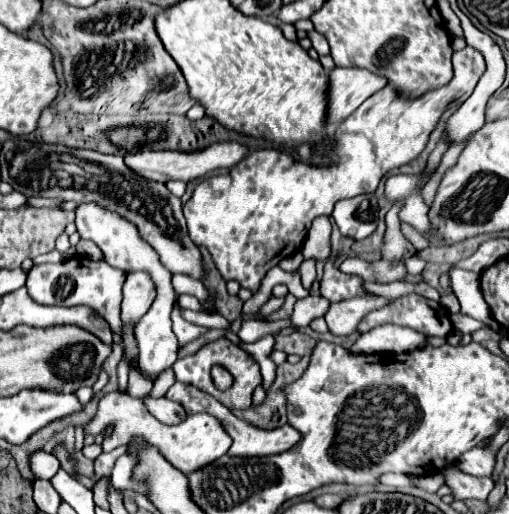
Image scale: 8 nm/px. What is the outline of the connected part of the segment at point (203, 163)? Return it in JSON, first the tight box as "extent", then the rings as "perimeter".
{"extent":[124,142,246,184],"perimeter":[[[218,142],[218,144],[208,146],[202,152],[182,152],[177,150],[154,151],[145,147],[136,152],[128,152],[124,156],[124,162],[138,176],[144,176],[146,180],[154,180],[154,182],[166,184],[170,180],[182,180],[182,182],[198,180],[198,178],[202,178],[204,174],[208,174],[208,172],[212,172],[216,168],[230,168],[230,166],[238,164],[238,160],[242,156],[246,156],[246,148],[244,146],[240,146],[236,142]]]}

